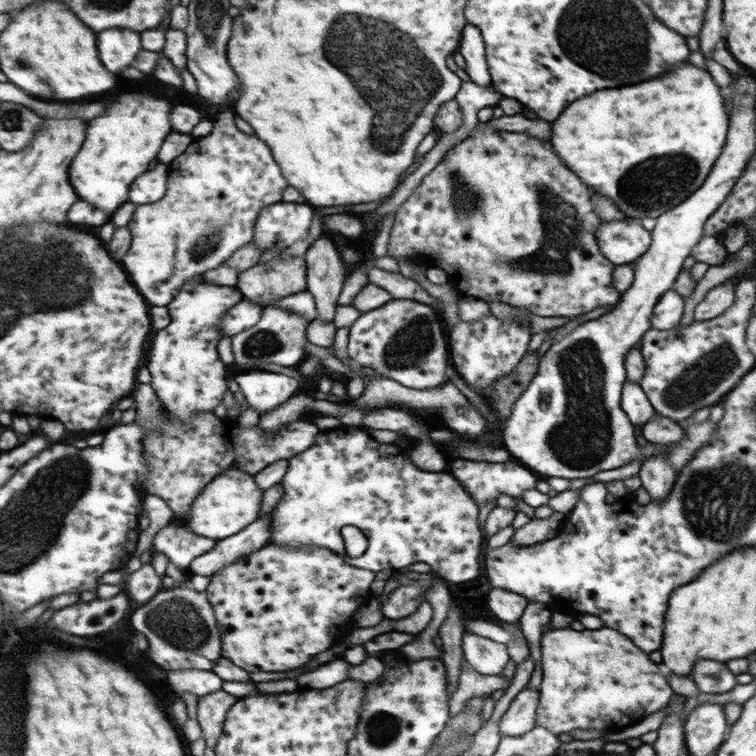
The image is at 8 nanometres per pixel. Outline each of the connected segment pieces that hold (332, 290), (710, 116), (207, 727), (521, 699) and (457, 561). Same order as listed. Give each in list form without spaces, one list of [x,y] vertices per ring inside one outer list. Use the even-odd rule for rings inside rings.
[[[320,236],[307,251],[309,264],[309,291],[314,294],[320,320],[333,322],[338,296],[346,277],[345,264],[330,236]]]
[[[688,62],[676,66],[672,72],[664,74],[664,78],[644,82],[644,86],[600,90],[596,94],[590,94],[588,98],[580,98],[580,102],[572,102],[572,106],[568,106],[568,110],[564,110],[564,114],[560,114],[560,118],[552,122],[552,146],[560,154],[560,158],[564,158],[564,162],[568,162],[568,166],[572,166],[572,170],[576,170],[576,174],[580,174],[580,178],[584,178],[584,182],[588,182],[588,186],[598,190],[604,198],[612,198],[612,202],[618,204],[618,208],[630,220],[639,221],[643,218],[656,219],[662,213],[667,213],[670,208],[674,209],[680,202],[686,201],[692,193],[696,192],[696,189],[704,184],[711,174],[712,164],[720,156],[720,148],[726,142],[726,132],[728,132],[728,118],[726,118],[726,110],[722,106],[722,94],[718,90],[718,86],[714,84],[708,71]]]
[[[223,689],[214,692],[214,694],[208,694],[199,700],[198,720],[210,748],[216,749],[221,744],[228,714],[240,700],[243,698],[225,692]]]
[[[526,686],[512,700],[498,724],[500,736],[522,736],[536,726],[539,691]]]
[[[342,428],[342,430],[332,430],[332,432],[320,432],[320,438],[316,440],[316,444],[312,450],[296,456],[291,459],[291,468],[283,483],[285,487],[285,495],[280,502],[275,506],[274,523],[271,526],[272,541],[270,545],[288,546],[288,548],[306,548],[306,546],[322,546],[328,550],[334,551],[336,554],[341,555],[352,566],[364,568],[380,572],[380,570],[388,570],[388,568],[400,569],[410,566],[414,562],[424,562],[431,566],[432,573],[439,577],[441,580],[453,583],[466,582],[478,576],[480,570],[480,550],[482,550],[482,534],[478,528],[478,506],[474,504],[474,500],[466,494],[467,490],[460,486],[460,482],[448,472],[424,472],[416,466],[412,466],[412,462],[408,460],[408,454],[392,444],[380,444],[374,438],[370,438],[368,432],[358,430],[358,428]],[[344,526],[354,526],[362,532],[368,540],[368,546],[364,551],[361,558],[350,557],[344,549],[344,539],[341,536],[341,530]]]

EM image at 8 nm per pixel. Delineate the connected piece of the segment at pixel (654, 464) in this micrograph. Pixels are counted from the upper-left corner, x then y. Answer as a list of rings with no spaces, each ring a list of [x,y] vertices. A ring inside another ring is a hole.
[[[664,454],[652,455],[643,462],[639,473],[641,486],[650,494],[650,502],[666,499],[677,480],[677,472]]]

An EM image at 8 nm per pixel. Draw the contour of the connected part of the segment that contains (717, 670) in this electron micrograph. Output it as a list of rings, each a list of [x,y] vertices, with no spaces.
[[[714,660],[696,661],[694,672],[690,674],[690,678],[700,692],[710,694],[730,692],[739,683],[736,676],[726,668],[726,664]]]

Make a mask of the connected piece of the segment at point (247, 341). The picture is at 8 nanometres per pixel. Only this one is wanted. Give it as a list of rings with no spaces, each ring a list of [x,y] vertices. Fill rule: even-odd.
[[[278,306],[266,307],[263,319],[254,328],[232,336],[232,348],[237,364],[243,367],[244,371],[297,368],[297,365],[308,358],[304,348],[306,341],[309,340],[310,323],[312,322],[308,322],[302,314]]]

